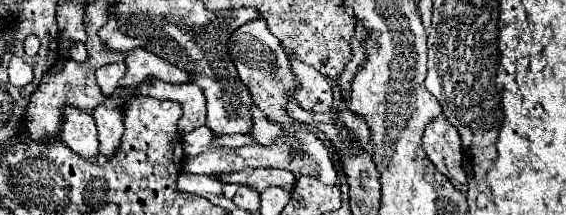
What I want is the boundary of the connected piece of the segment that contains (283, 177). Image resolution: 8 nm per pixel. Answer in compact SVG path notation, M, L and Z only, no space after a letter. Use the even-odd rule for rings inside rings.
M244 169L244 171L238 171L238 173L222 175L222 181L226 181L226 183L242 183L242 185L256 187L258 191L264 191L272 183L292 187L296 177L290 175L290 171L286 171L286 169Z

